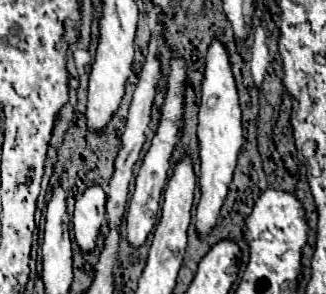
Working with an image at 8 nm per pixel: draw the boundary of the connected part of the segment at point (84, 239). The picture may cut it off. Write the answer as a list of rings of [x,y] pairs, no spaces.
[[[98,184],[86,188],[84,194],[76,200],[72,228],[76,242],[84,252],[90,252],[96,246],[96,238],[104,224],[104,200],[106,192]]]

